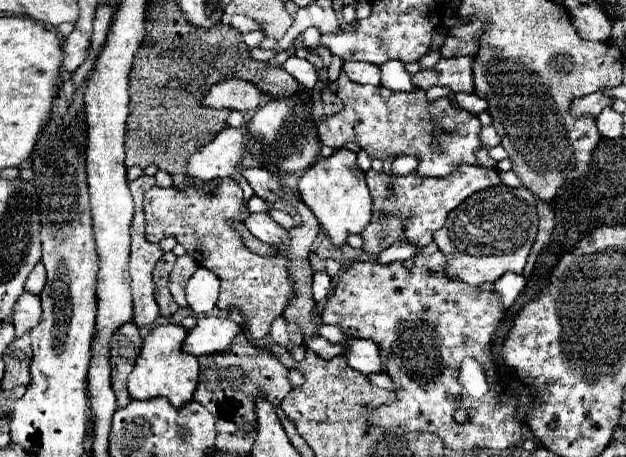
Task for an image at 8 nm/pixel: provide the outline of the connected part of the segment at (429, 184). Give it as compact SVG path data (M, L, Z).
M462 166L458 172L446 176L446 178L422 178L416 172L410 172L408 176L396 176L386 172L366 172L368 188L374 198L374 216L368 224L366 232L360 236L364 238L364 250L366 252L382 252L386 246L390 246L396 240L408 240L418 246L428 246L432 242L432 236L438 228L442 228L446 216L470 194L498 186L500 178L496 170L482 168L482 166Z

